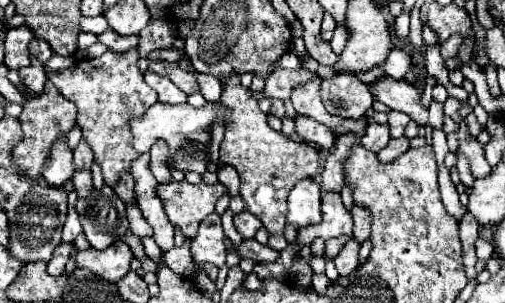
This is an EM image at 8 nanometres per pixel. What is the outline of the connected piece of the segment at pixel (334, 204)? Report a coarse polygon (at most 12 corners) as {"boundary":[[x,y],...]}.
{"boundary":[[338,192],[322,196],[322,222],[300,228],[304,244],[314,238],[352,234],[352,216]]}

